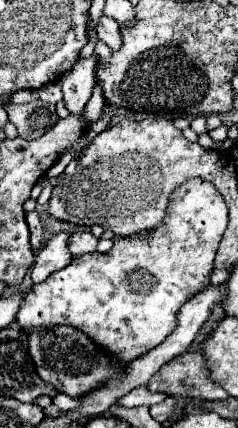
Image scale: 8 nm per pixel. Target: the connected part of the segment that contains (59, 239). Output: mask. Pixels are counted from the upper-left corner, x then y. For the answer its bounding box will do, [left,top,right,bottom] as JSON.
[30,231,72,283]

